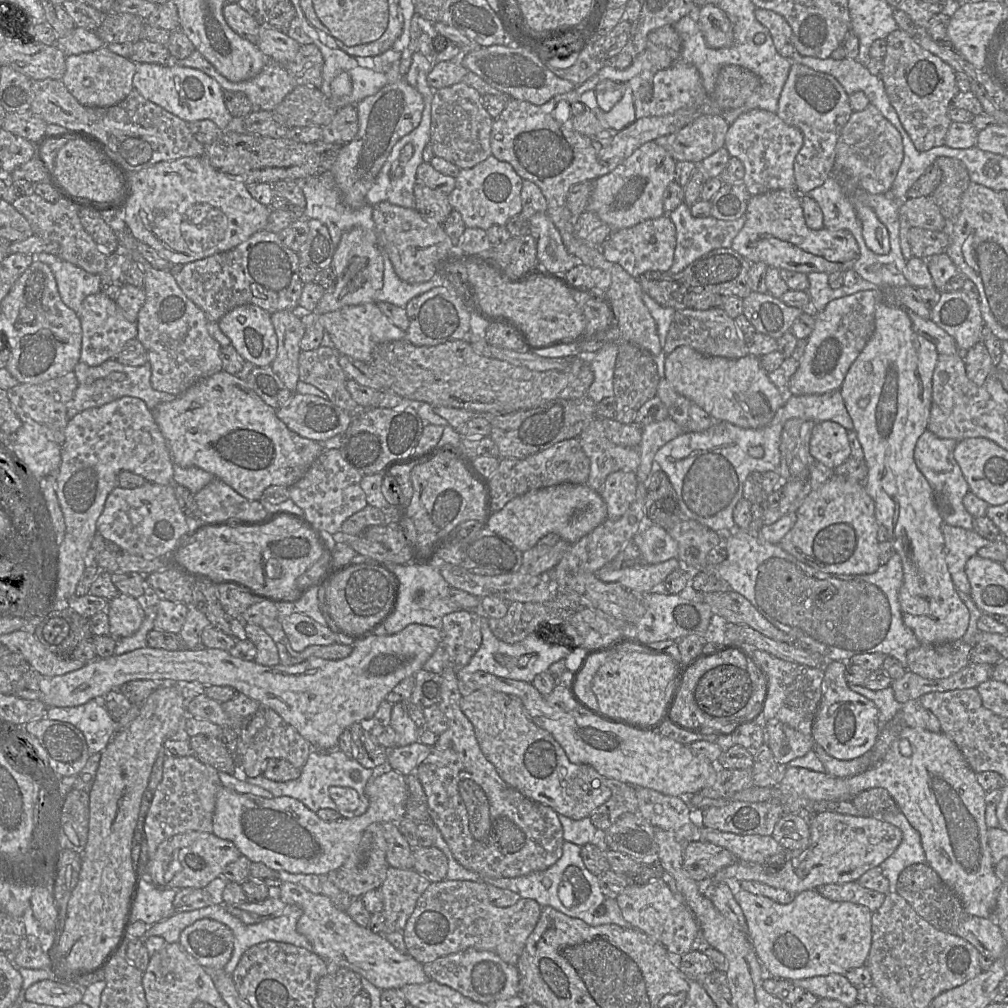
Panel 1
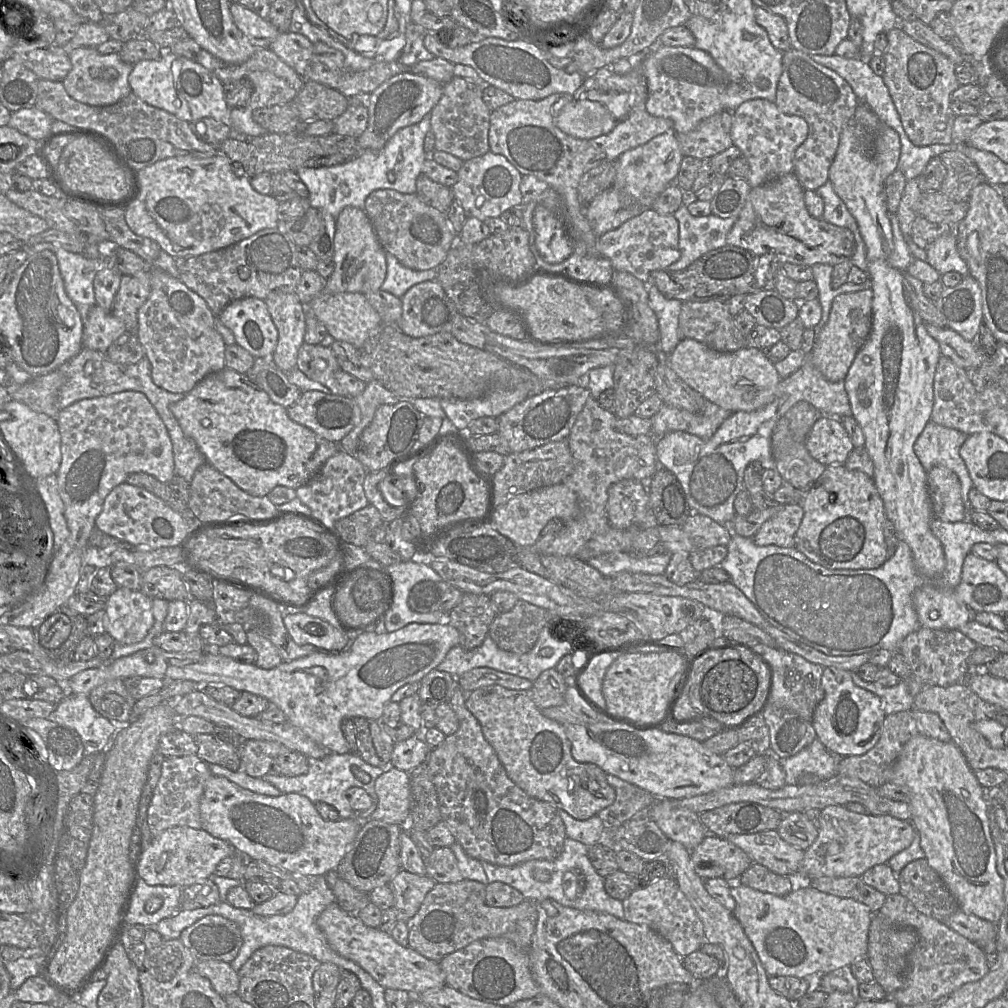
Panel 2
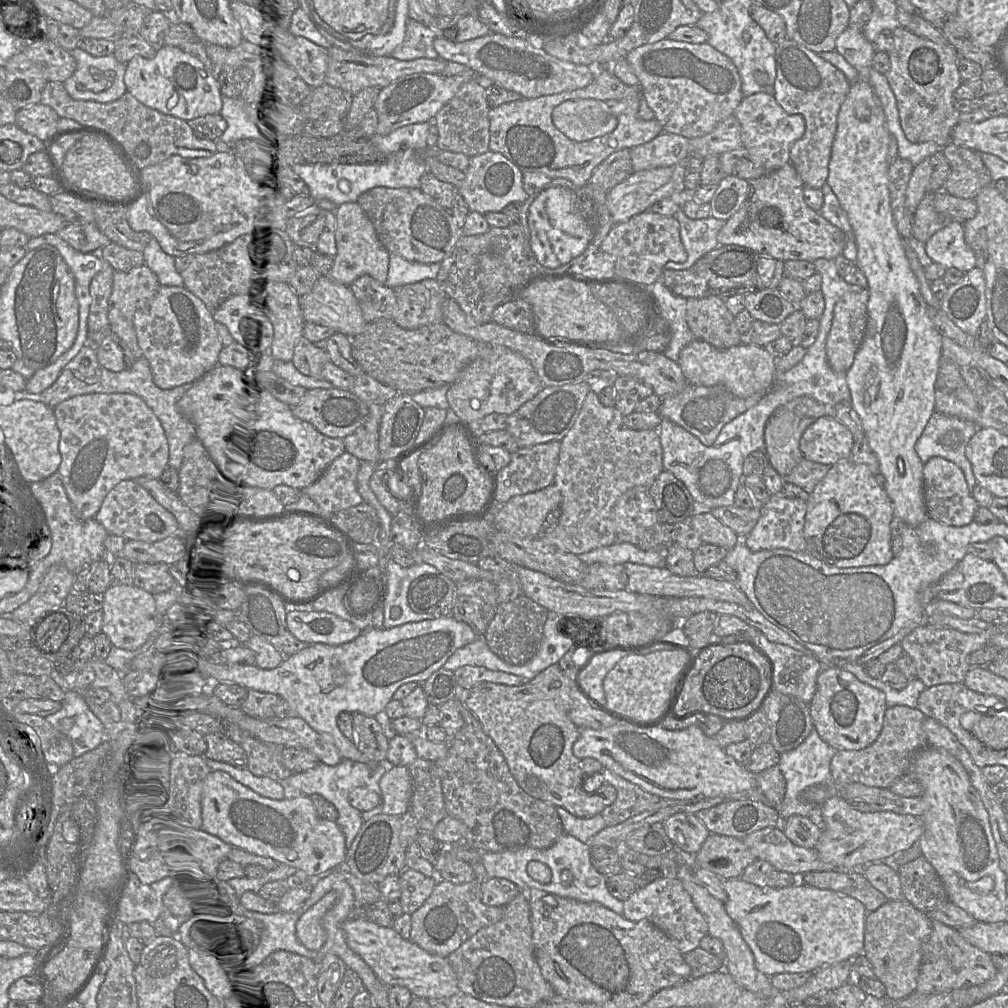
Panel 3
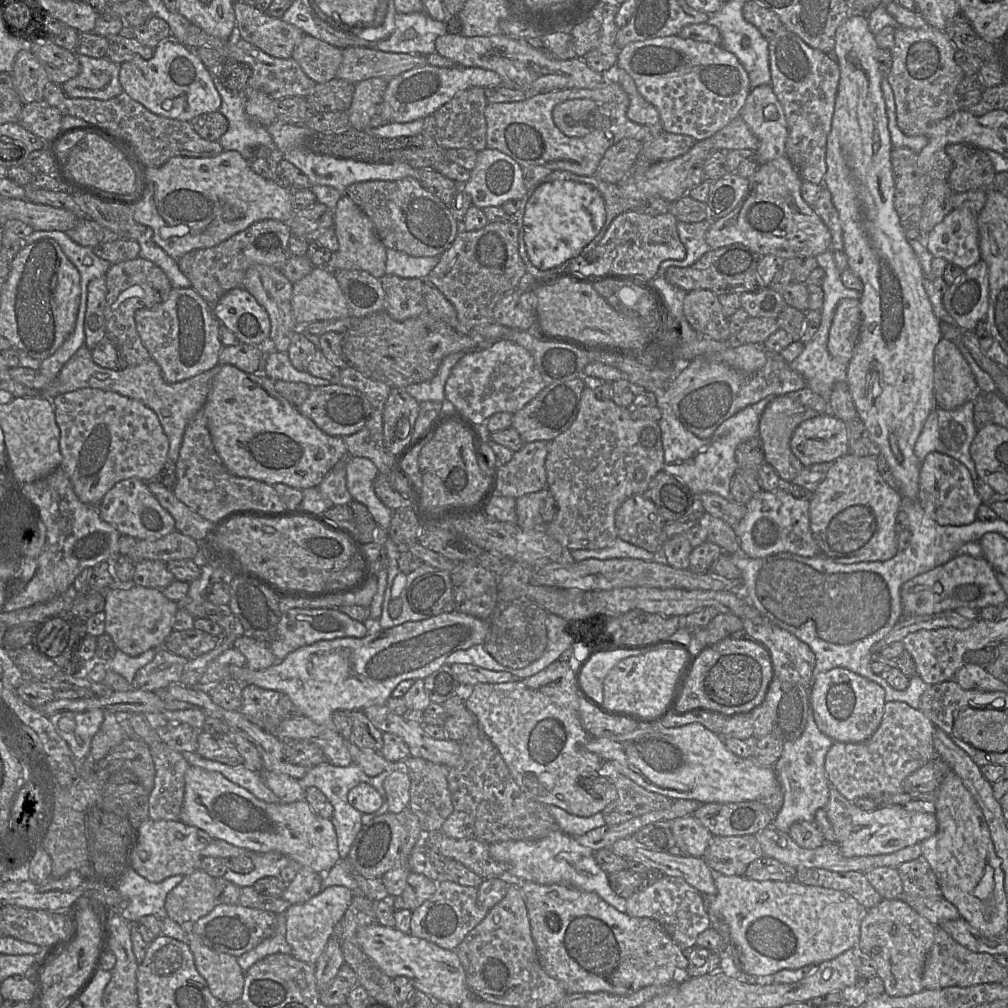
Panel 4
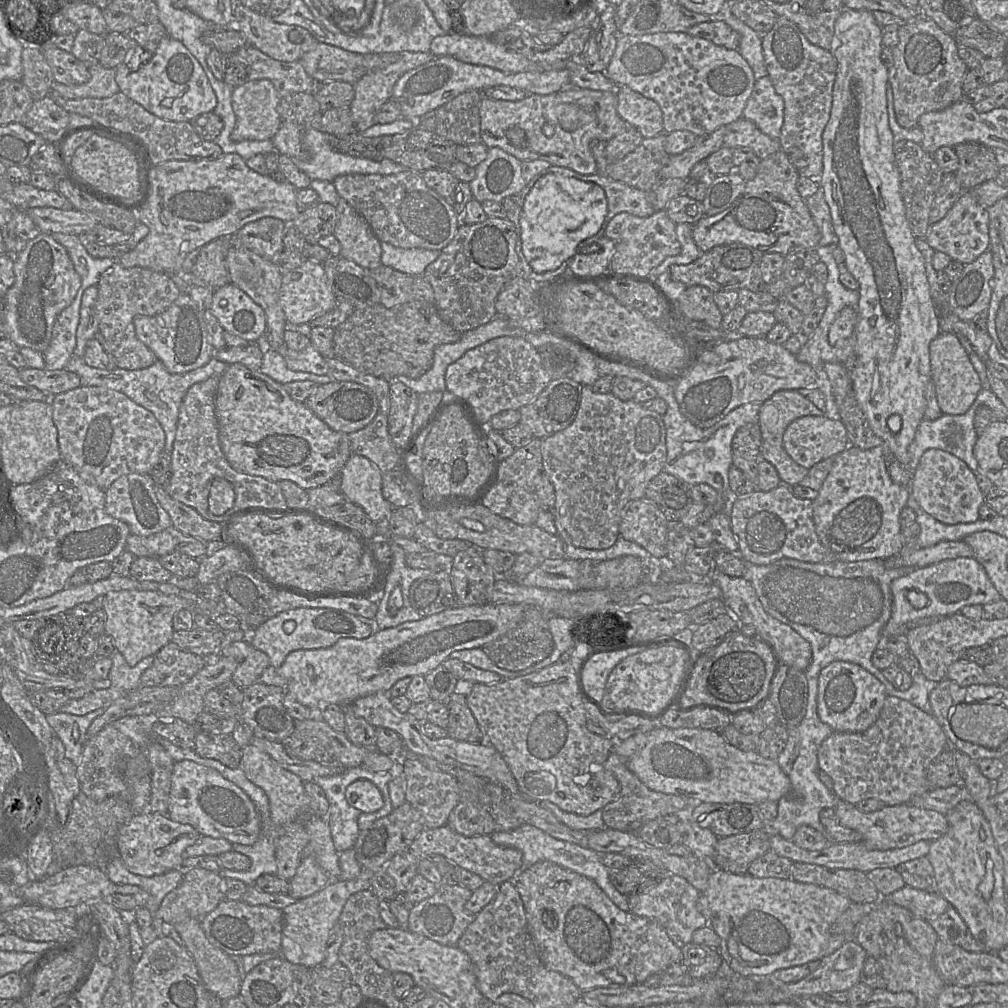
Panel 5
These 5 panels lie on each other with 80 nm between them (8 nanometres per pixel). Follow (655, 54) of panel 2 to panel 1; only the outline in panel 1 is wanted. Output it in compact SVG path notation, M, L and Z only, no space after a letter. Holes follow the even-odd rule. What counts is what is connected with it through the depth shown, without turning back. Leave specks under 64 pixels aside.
M680 57L667 69L658 71L652 83L641 85L634 96L634 108L636 119L650 116L666 116L675 113L683 107L699 108L709 96L703 85L697 68L682 60Z

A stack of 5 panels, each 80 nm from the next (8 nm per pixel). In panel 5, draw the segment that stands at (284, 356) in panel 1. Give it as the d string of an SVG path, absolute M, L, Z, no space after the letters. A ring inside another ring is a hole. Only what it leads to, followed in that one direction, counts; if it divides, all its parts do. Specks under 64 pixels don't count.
M230 247L226 255L226 265L231 282L263 308L267 321L267 342L284 344L287 320L280 303L282 275L279 268L272 260L265 259L245 247Z

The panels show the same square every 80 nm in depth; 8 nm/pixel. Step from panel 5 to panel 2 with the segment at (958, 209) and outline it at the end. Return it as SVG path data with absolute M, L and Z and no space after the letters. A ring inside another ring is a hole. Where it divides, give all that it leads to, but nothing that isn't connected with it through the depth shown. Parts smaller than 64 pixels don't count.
M954 228L952 232L937 238L925 250L927 254L927 263L941 276L951 271L958 272L962 276L969 274L968 265L961 258L957 250Z

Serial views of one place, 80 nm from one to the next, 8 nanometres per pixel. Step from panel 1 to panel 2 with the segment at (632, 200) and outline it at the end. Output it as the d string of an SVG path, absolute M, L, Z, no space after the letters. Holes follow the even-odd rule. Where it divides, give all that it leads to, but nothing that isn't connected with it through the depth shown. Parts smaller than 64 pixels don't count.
M674 131L658 135L644 145L627 150L616 161L616 176L612 187L621 195L632 198L642 207L651 208L657 197L672 183L684 158Z

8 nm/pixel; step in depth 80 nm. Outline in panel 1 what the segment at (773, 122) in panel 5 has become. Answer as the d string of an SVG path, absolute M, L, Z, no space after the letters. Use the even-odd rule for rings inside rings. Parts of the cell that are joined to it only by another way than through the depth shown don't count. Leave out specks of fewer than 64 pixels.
M753 109L739 115L730 125L725 148L744 165L743 182L751 196L775 190L796 190L794 161L803 145L802 132L786 124L777 113Z

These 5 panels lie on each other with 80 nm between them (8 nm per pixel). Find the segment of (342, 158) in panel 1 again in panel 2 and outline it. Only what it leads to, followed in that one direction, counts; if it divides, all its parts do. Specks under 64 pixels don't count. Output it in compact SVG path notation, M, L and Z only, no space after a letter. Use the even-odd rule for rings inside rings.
M411 72L398 74L380 85L370 95L368 126L357 138L360 152L380 150L400 129L422 121L439 102L443 93L443 85L433 79Z

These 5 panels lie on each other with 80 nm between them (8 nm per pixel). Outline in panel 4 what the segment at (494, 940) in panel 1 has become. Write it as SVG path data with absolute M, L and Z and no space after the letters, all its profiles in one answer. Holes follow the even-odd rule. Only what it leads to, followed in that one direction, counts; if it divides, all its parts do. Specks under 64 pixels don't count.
M447 879L437 883L435 893L412 911L410 934L446 950L455 950L465 936L487 915L488 910L477 904L478 888L462 886Z

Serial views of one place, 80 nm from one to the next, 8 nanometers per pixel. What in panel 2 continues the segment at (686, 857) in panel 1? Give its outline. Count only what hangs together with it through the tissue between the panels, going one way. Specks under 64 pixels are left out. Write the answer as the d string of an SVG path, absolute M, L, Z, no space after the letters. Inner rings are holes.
M712 834L691 850L691 862L703 880L722 878L726 881L740 877L753 864L742 849L726 838Z

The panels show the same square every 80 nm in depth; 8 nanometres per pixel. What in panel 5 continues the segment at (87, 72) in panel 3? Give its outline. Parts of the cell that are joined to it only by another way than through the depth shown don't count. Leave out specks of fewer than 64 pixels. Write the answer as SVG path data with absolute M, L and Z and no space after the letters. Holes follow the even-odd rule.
M99 63L87 64L90 79L81 85L64 85L54 82L51 95L66 99L106 98L120 91L115 81L115 69L104 68Z

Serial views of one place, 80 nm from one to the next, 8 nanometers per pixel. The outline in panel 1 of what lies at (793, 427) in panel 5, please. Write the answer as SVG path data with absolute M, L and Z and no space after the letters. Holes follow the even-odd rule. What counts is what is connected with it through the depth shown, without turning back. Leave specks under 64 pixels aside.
M833 421L815 423L809 451L814 460L827 470L835 470L851 457L847 430Z

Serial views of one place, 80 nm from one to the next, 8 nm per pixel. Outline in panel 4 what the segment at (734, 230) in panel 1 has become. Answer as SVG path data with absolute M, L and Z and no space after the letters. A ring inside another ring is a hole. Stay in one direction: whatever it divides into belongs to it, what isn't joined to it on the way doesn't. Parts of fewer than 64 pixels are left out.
M704 220L698 223L678 221L677 230L679 238L686 249L686 257L683 260L665 260L661 263L658 275L664 275L669 267L685 268L693 265L705 253L711 250L706 242L706 233L713 223L712 220Z

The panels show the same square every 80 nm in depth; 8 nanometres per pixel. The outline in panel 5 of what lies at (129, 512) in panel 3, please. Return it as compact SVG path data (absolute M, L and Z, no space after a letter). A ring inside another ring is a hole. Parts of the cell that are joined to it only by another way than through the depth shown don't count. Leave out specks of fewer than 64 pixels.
M131 473L123 475L105 491L105 510L113 518L125 522L131 534L148 537L163 531L172 526L172 521L169 514L160 505L155 487L150 474Z

